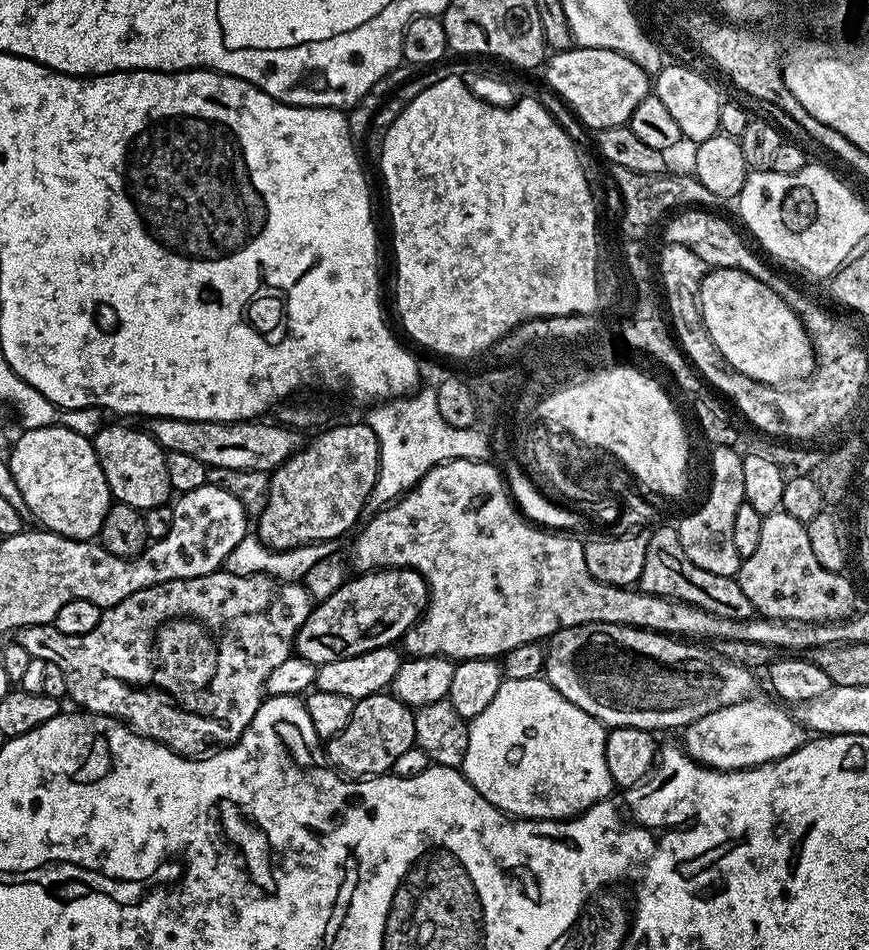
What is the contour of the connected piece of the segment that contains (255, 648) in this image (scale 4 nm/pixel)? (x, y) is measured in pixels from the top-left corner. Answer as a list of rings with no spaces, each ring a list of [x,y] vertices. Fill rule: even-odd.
[[[217,570],[198,578],[155,584],[130,594],[130,598],[122,598],[122,602],[118,602],[113,608],[105,608],[101,611],[98,626],[94,626],[90,634],[71,636],[62,634],[52,624],[31,624],[19,629],[15,633],[14,640],[25,648],[26,654],[30,654],[34,660],[44,660],[48,664],[58,666],[58,670],[62,670],[66,678],[68,696],[76,699],[81,709],[102,716],[112,716],[128,725],[139,736],[157,740],[159,744],[165,744],[167,748],[179,752],[182,756],[196,758],[217,746],[234,744],[242,738],[254,714],[258,714],[258,706],[266,698],[264,690],[266,678],[270,678],[270,674],[274,674],[274,670],[278,670],[278,666],[282,666],[282,662],[286,662],[286,658],[293,655],[298,630],[306,622],[313,607],[314,601],[303,583],[290,580],[279,581],[269,576],[235,576],[229,572]]]

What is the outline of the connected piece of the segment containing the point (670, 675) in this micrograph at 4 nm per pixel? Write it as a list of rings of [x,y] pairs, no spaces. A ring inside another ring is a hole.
[[[579,624],[558,630],[547,641],[542,676],[562,698],[574,702],[574,706],[586,710],[586,714],[598,718],[609,729],[634,726],[683,730],[698,722],[698,718],[714,714],[714,710],[734,706],[755,693],[752,691],[756,688],[753,669],[728,661],[711,647],[625,624]]]

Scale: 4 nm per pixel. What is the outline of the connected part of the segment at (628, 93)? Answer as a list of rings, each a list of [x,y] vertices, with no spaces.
[[[573,46],[565,52],[552,52],[543,65],[544,80],[568,103],[568,108],[591,130],[625,126],[638,104],[654,88],[649,73],[643,72],[626,54],[605,48]]]

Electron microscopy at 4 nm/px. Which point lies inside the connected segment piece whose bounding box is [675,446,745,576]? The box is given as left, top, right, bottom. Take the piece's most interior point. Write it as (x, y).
(707, 535)

